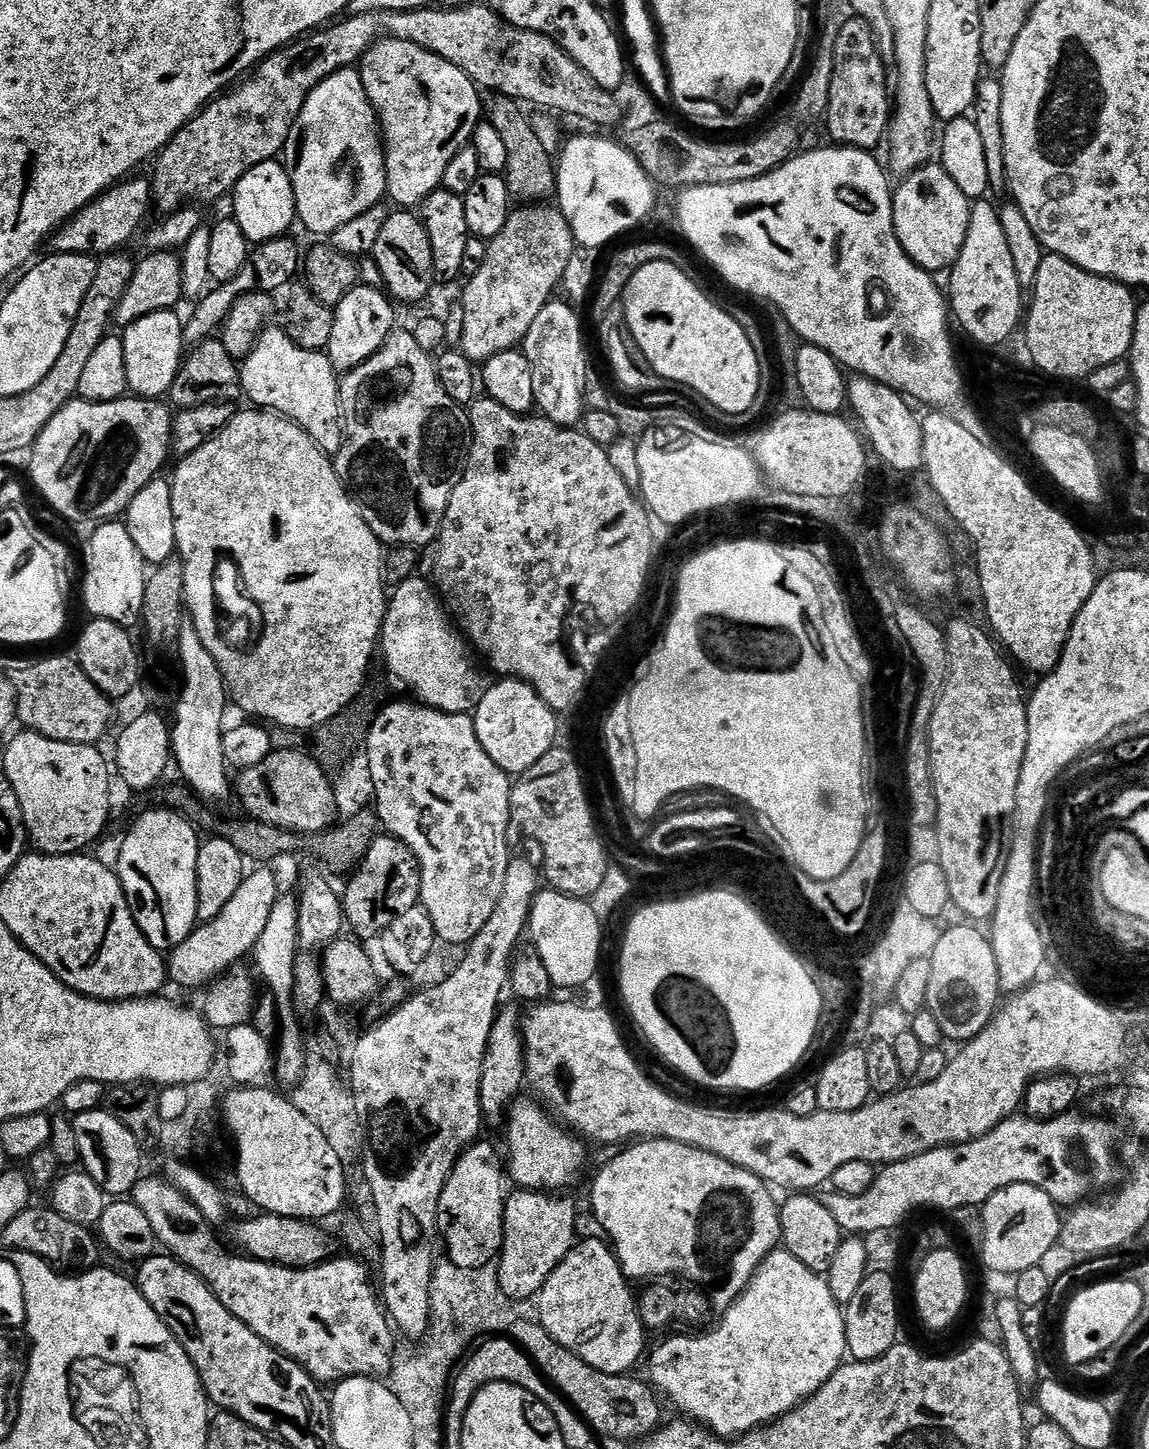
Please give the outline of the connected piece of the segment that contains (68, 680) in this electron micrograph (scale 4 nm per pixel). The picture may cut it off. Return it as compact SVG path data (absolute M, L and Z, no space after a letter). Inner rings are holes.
M71 655L48 656L45 660L36 660L33 664L24 664L21 668L11 670L10 679L13 690L16 692L16 717L15 719L25 729L41 732L43 736L58 742L71 744L99 745L100 739L112 728L112 719L116 712L112 709L113 697L107 696L94 682L90 682L88 675L82 671L79 664Z

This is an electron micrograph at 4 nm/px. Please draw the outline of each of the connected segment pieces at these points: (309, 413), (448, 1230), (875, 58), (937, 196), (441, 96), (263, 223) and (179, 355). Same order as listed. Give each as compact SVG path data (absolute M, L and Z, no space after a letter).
M269 326L260 333L252 351L240 364L240 386L257 408L267 408L293 420L314 438L322 451L335 454L344 441L344 421L340 418L340 380L323 351L303 349L288 337L285 329Z
M481 1138L458 1158L454 1170L446 1178L446 1186L438 1198L436 1230L439 1243L448 1251L458 1270L480 1269L499 1257L503 1246L503 1212L506 1199L506 1168L502 1156L487 1138Z
M849 18L842 26L837 40L836 61L834 62L833 77L830 80L829 106L826 115L828 132L833 136L837 145L845 148L862 148L876 150L879 144L883 145L894 111L890 103L890 72L880 56L876 36L868 22L861 18Z
M929 162L923 164L918 170L907 173L904 180L895 189L892 197L892 213L894 214L894 230L898 234L898 242L906 250L906 254L920 268L925 268L927 272L939 274L940 271L951 269L955 264L958 254L962 254L962 246L966 242L966 234L970 226L970 214L972 204L962 190L958 190L958 185L954 183L954 178L946 174L944 165L939 162Z
M393 38L377 40L360 59L358 71L368 101L376 109L382 129L384 161L388 175L387 199L392 199L401 209L415 209L423 204L431 192L443 185L450 158L471 145L474 130L482 123L481 89L461 68L454 66L446 58L414 42L402 42Z
M279 159L267 160L246 170L246 174L242 174L242 178L230 193L231 215L238 222L238 226L242 226L242 234L246 234L249 245L262 245L268 240L283 237L292 232L292 223L297 223L296 195L292 177L289 169L283 168L280 163Z
M175 311L146 314L146 318L138 318L138 322L127 325L123 329L122 339L128 351L128 390L133 397L145 400L158 400L167 397L172 391L174 378L180 372L180 365L186 355L184 340L184 324L176 317Z

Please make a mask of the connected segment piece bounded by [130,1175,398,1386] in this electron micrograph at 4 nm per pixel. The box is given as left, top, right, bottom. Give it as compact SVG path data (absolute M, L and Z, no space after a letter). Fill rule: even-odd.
M145 1175L138 1181L130 1193L132 1203L140 1207L146 1218L150 1218L150 1226L157 1241L163 1247L165 1244L168 1247L165 1249L181 1264L199 1274L210 1286L218 1302L222 1302L222 1306L226 1306L226 1310L230 1310L234 1318L254 1330L258 1338L262 1338L277 1352L283 1352L293 1362L301 1364L312 1375L312 1379L321 1385L332 1386L341 1380L349 1380L351 1376L384 1378L391 1373L392 1355L396 1352L398 1340L378 1299L373 1273L372 1276L368 1273L371 1272L369 1265L351 1254L329 1258L315 1268L287 1268L281 1264L253 1260L247 1254L228 1256L227 1250L216 1241L216 1236L212 1233L215 1232L213 1225L202 1218L194 1202L190 1202L186 1194L179 1192L167 1180L156 1176Z

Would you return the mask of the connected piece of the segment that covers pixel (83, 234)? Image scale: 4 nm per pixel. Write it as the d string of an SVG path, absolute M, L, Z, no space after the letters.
M125 178L107 188L101 196L96 196L89 204L82 206L58 231L52 233L46 241L49 253L78 254L99 258L111 256L113 252L127 249L127 244L140 232L148 211L153 211L152 186L147 179L132 180Z

